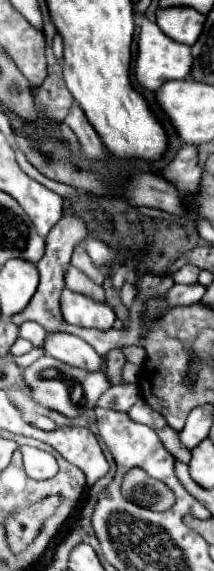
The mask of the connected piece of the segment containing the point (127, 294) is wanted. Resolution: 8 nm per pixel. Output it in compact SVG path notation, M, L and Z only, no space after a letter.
M125 281L121 288L121 299L126 308L130 308L136 295L136 286L133 281Z

